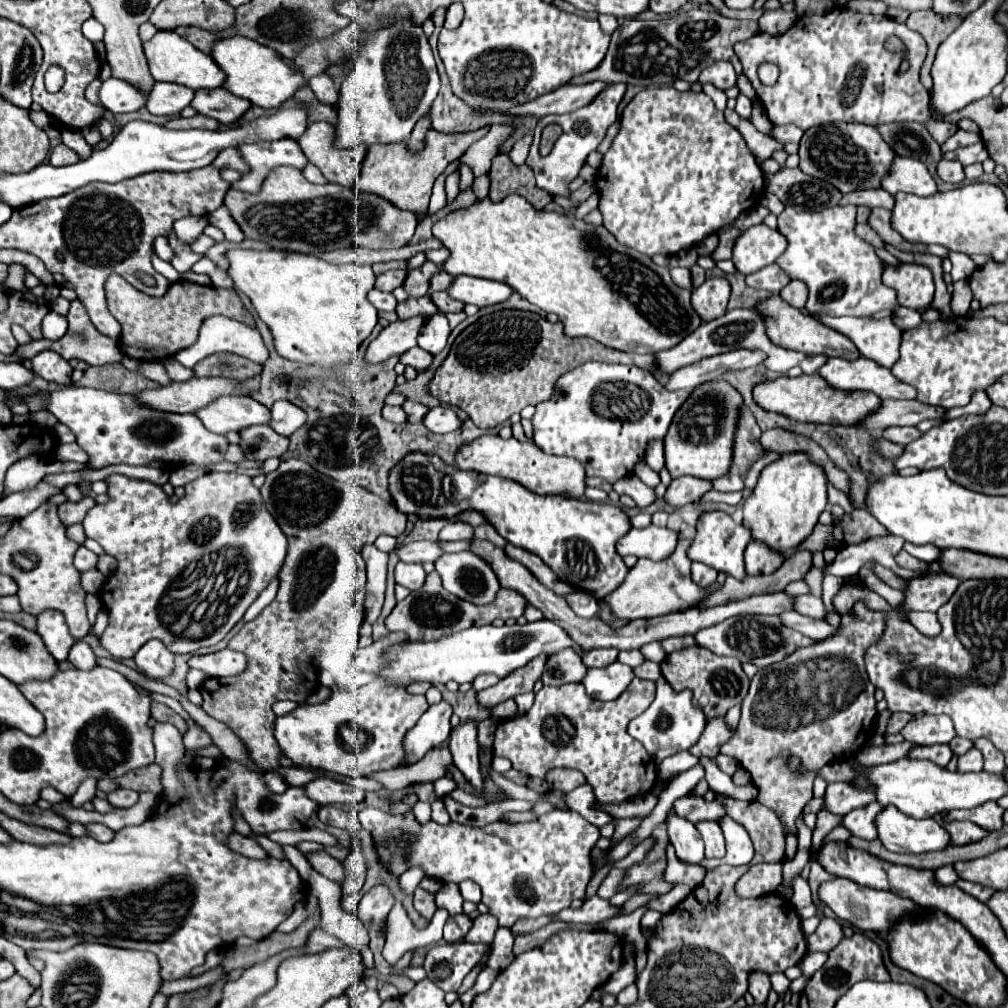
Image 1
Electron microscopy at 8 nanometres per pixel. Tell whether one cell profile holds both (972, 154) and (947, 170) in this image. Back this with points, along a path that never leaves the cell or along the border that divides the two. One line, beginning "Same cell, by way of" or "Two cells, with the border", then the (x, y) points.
Two cells, with the border (944, 157), (948, 158), (949, 160), (960, 161), (961, 165), (963, 165), (963, 167), (965, 168)

